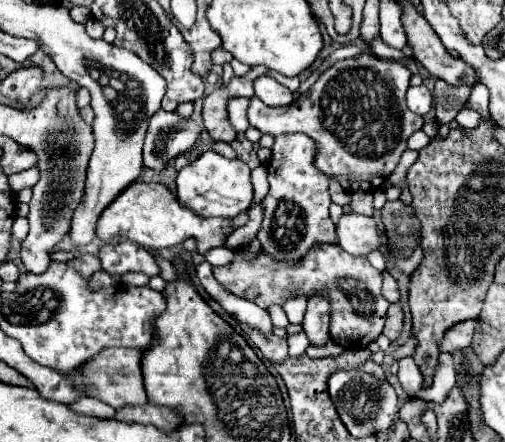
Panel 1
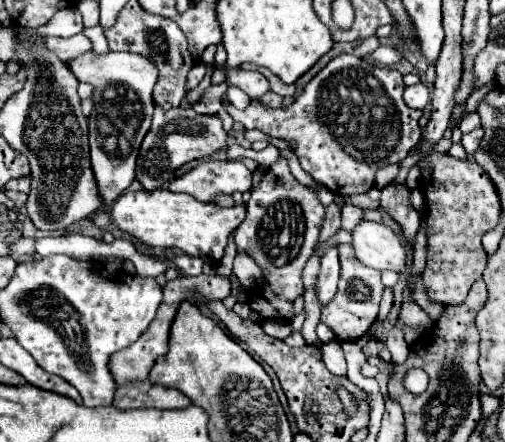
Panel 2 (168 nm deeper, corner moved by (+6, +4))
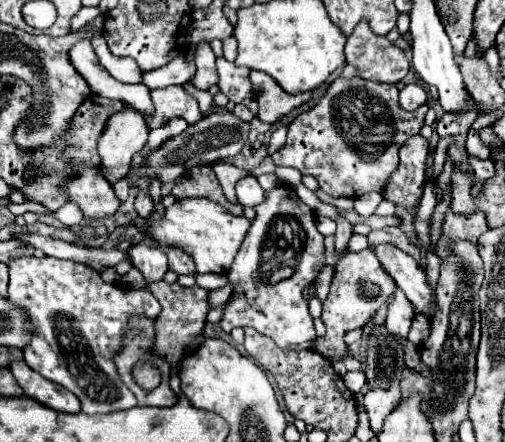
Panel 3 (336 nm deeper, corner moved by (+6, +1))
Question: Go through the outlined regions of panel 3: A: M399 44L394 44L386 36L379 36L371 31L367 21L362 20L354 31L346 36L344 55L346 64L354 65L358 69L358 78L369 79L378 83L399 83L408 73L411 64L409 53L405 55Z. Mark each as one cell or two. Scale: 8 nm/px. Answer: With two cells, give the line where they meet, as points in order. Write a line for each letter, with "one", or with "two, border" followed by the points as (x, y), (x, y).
A: one

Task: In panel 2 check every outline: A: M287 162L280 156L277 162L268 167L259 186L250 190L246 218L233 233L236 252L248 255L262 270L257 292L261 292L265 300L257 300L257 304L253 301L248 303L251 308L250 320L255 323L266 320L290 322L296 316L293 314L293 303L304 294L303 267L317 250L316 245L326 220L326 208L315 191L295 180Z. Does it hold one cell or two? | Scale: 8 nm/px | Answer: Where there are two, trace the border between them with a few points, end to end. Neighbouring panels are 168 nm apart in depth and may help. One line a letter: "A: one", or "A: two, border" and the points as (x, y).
A: one

